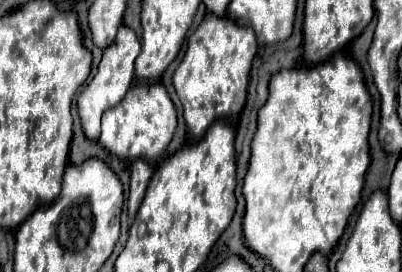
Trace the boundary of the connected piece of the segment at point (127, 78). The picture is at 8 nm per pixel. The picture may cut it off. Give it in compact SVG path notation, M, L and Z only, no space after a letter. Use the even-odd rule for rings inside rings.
M121 25L119 31L117 31L115 41L103 51L103 59L101 59L101 63L97 67L95 77L89 81L89 85L85 87L85 91L77 99L79 117L81 117L81 125L83 125L83 131L85 131L87 139L91 139L91 141L99 139L99 121L101 121L101 115L107 109L113 109L115 105L119 105L123 101L127 89L133 83L133 77L135 77L135 59L137 59L139 53L141 53L141 45L137 41L135 31L129 29L129 27L125 27L125 25Z

